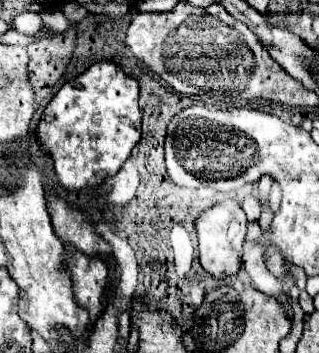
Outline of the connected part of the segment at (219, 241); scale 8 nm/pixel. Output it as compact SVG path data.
M224 200L224 202L214 204L212 208L204 210L198 216L196 232L198 232L198 258L200 258L202 268L216 278L234 276L240 270L242 244L246 236L246 214L242 206L234 200Z

